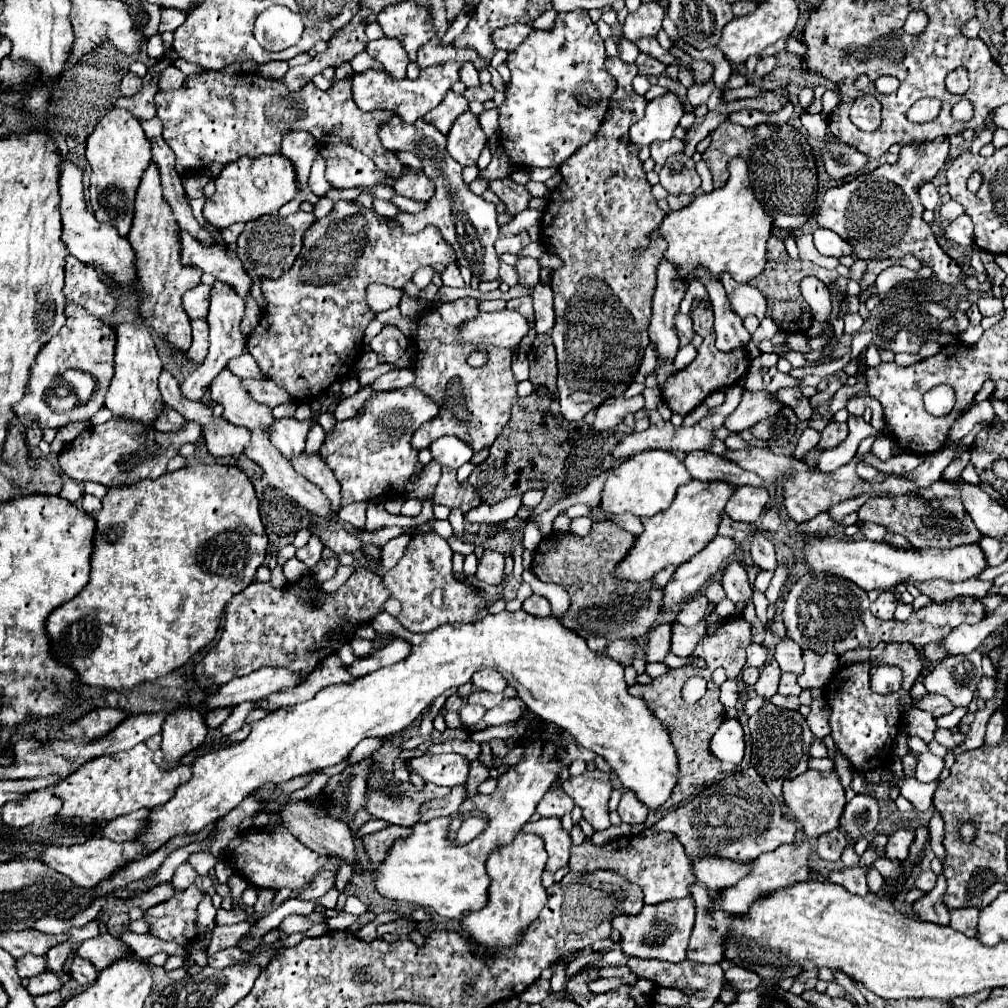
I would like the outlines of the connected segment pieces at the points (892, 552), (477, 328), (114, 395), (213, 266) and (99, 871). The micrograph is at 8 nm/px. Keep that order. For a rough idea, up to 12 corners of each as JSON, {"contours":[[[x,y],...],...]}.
{"contours":[[[808,537],[812,571],[864,591],[966,581],[988,569],[978,543],[954,549]],[[518,311],[480,313],[460,327],[474,345],[516,347],[530,323]],[[120,327],[106,403],[152,429],[164,399],[150,331]],[[184,229],[180,261],[246,297],[252,279],[226,245],[204,245]],[[138,841],[50,847],[38,861],[90,889],[142,857]]]}

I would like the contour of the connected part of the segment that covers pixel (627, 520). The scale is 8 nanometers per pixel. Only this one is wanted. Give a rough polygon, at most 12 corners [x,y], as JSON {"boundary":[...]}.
{"boundary":[[612,515],[620,525],[634,537],[642,533],[642,521],[630,515]]}

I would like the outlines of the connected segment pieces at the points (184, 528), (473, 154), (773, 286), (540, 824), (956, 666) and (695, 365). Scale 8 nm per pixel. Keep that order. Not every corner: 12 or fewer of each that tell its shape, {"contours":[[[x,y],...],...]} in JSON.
{"contours":[[[246,473],[108,489],[46,621],[90,687],[216,637],[268,537]],[[476,115],[454,121],[446,149],[463,168],[476,165],[486,135]],[[782,237],[768,239],[766,269],[750,281],[784,333],[806,333],[810,305],[800,281],[830,287],[840,275],[790,259]],[[558,817],[526,823],[544,839],[548,871],[568,863],[572,841]],[[980,651],[946,657],[924,675],[928,693],[968,707],[982,677]],[[708,299],[690,313],[704,341],[694,361],[660,387],[672,413],[688,415],[710,393],[744,379],[746,349],[714,345]]]}

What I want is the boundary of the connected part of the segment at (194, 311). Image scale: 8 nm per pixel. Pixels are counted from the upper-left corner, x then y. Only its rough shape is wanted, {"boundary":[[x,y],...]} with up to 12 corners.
{"boundary":[[196,285],[182,297],[190,319],[206,317],[210,285]]}

